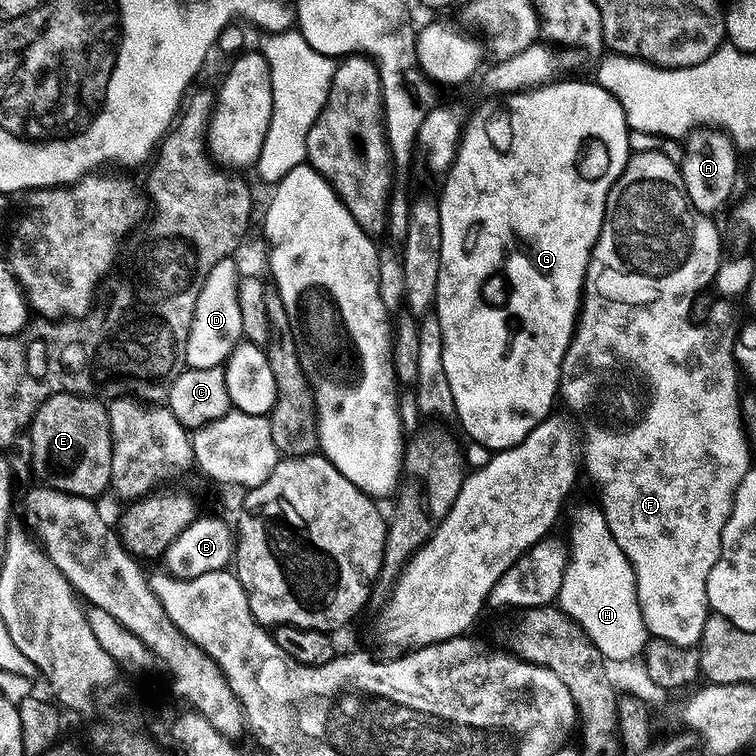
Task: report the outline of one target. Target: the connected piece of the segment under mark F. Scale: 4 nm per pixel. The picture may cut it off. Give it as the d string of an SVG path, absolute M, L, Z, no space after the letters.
M632 152L629 155L622 174L616 179L606 198L602 228L590 254L590 262L586 266L584 295L580 298L576 328L572 331L572 341L562 358L558 391L562 404L564 400L565 406L576 415L576 420L584 431L582 468L583 471L584 468L588 471L589 478L596 483L596 488L600 491L598 507L604 511L606 526L610 526L614 542L622 546L622 554L626 554L626 558L632 563L638 606L648 627L648 635L682 647L699 645L702 638L702 630L710 615L706 598L706 578L710 578L710 570L714 570L714 562L718 562L720 557L722 530L730 518L730 510L734 506L734 494L742 478L746 478L750 467L748 461L750 445L742 423L742 391L740 392L740 384L736 381L738 360L734 355L733 345L721 343L714 334L708 336L704 331L695 331L687 319L689 304L697 303L696 295L718 276L722 268L722 232L721 229L720 232L716 229L714 220L711 215L693 208L687 196L686 186L683 185L678 164L671 161L666 154Z

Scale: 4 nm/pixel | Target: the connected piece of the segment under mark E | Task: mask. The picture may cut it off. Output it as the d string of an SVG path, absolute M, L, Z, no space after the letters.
M59 392L42 402L40 409L33 414L30 425L32 468L40 479L37 481L46 481L49 488L57 488L75 496L100 498L104 491L109 491L112 483L112 435L105 401L88 399L92 398L74 392Z

